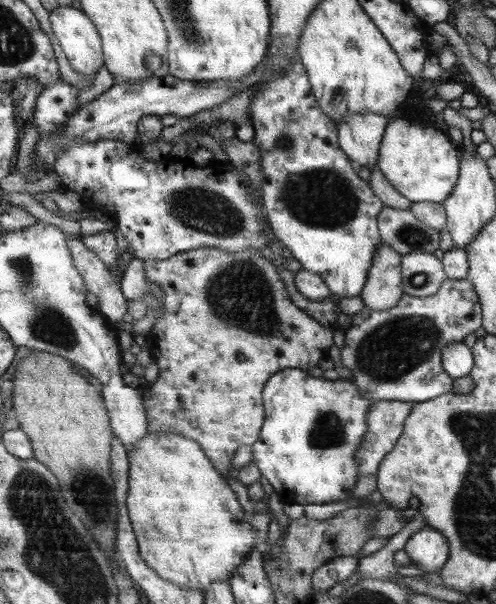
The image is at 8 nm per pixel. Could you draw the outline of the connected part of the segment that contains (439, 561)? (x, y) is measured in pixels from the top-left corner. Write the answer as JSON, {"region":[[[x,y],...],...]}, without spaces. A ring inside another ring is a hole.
{"region":[[[425,525],[408,537],[404,551],[410,558],[410,563],[423,573],[439,573],[449,559],[450,548],[442,533]]]}

